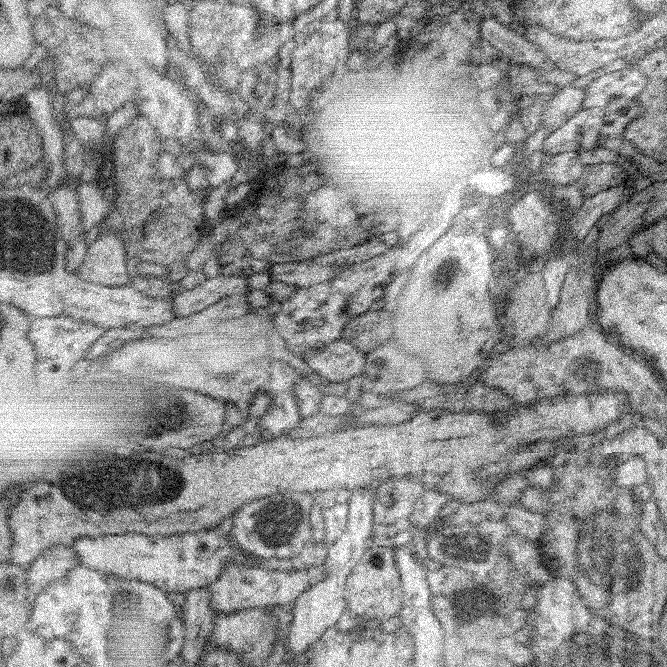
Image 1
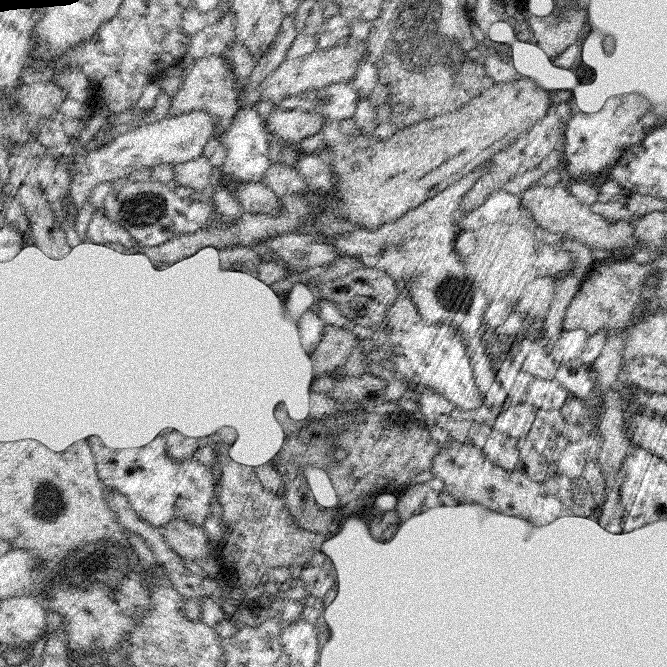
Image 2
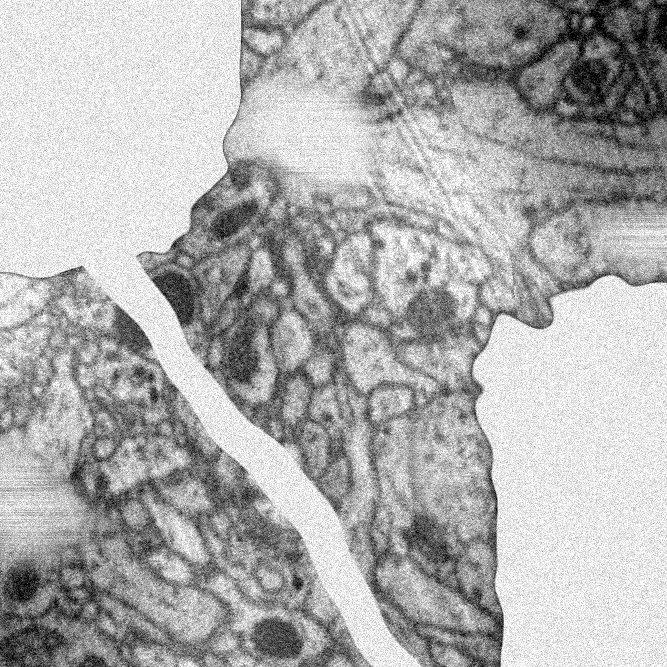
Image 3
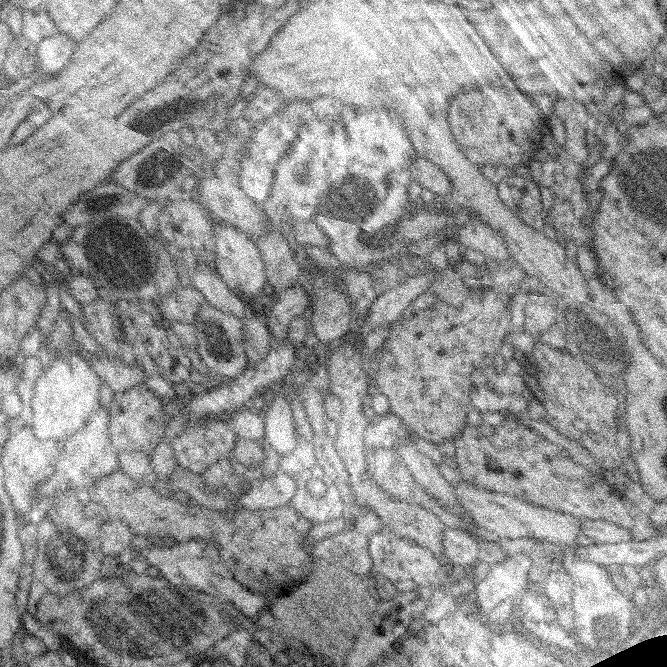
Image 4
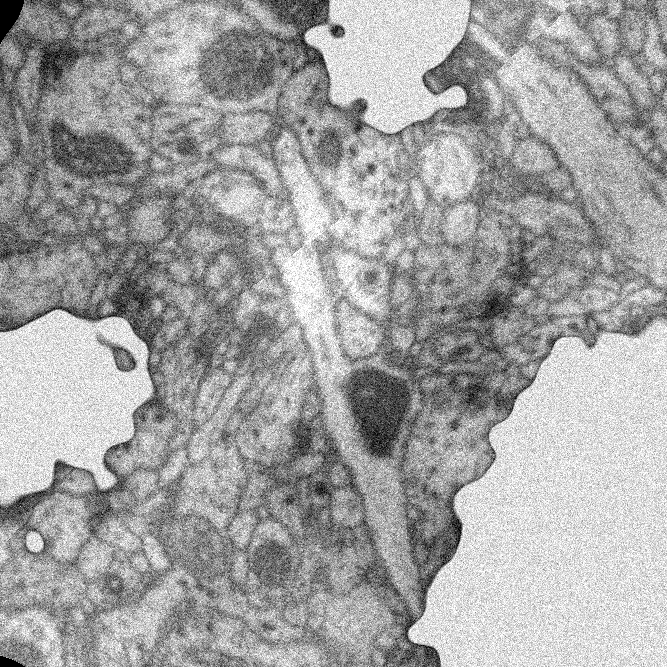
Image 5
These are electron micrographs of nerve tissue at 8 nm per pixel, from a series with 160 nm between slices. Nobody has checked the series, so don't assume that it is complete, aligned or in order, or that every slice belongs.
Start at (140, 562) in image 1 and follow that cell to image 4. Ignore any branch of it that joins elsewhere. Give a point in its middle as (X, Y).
(54, 51)

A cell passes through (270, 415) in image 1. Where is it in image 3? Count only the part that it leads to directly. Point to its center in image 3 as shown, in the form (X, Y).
(348, 280)

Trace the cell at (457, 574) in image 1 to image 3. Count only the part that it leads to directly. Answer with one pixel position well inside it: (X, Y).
(28, 584)

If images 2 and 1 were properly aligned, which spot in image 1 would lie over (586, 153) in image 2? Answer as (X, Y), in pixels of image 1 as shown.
(641, 309)

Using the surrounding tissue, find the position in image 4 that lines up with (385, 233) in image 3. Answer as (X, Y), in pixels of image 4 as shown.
(279, 143)

